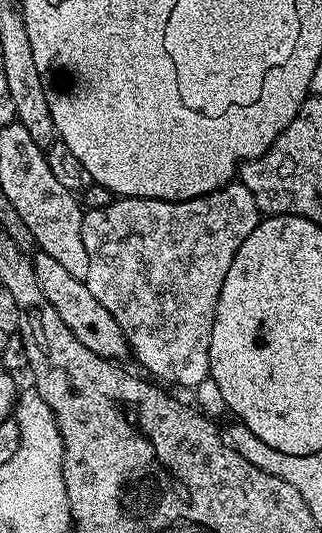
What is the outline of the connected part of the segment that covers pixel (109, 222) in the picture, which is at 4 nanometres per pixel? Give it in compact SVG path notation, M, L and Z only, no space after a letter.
M240 180L182 202L114 197L106 207L84 211L83 244L87 247L89 267L83 280L91 288L91 296L95 296L95 300L115 316L119 328L123 328L132 357L137 357L146 375L154 374L149 376L177 386L197 386L209 378L209 345L219 292L223 280L227 280L227 268L231 268L231 260L235 260L235 252L239 252L239 244L251 236L258 221L255 196L247 192Z

